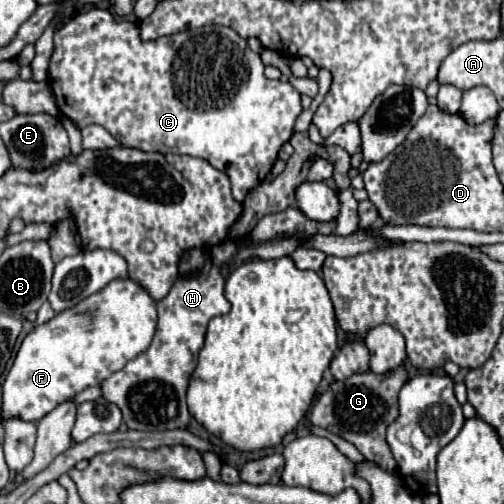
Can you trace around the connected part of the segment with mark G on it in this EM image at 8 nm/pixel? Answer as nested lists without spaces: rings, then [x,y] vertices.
[[[397,367],[395,371],[389,371],[385,375],[365,371],[365,373],[355,373],[347,381],[333,381],[327,387],[327,391],[315,401],[309,421],[315,427],[341,435],[343,439],[353,443],[365,459],[375,461],[379,467],[395,473],[397,463],[385,441],[385,429],[399,415],[397,393],[405,381],[407,381],[407,373],[403,367]]]

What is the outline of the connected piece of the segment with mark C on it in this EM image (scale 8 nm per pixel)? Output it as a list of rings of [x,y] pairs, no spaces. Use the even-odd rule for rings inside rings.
[[[89,9],[85,13],[77,13],[71,19],[67,19],[57,31],[55,31],[55,51],[51,55],[51,63],[49,63],[49,85],[53,89],[53,95],[57,99],[57,107],[59,111],[69,117],[79,129],[97,123],[103,125],[123,147],[133,147],[133,149],[141,149],[141,151],[157,151],[157,153],[177,153],[177,155],[191,155],[191,157],[199,157],[209,161],[217,171],[225,173],[231,179],[231,189],[233,189],[233,199],[235,201],[243,201],[245,195],[259,185],[267,173],[271,171],[273,163],[277,161],[277,153],[279,149],[291,139],[291,135],[295,133],[295,121],[301,115],[303,107],[301,107],[301,93],[293,89],[291,83],[281,83],[281,81],[271,81],[263,75],[263,63],[259,59],[257,53],[253,53],[247,45],[247,41],[243,37],[239,37],[233,29],[229,27],[219,27],[219,25],[207,25],[201,29],[191,29],[185,33],[177,33],[177,35],[169,35],[169,37],[161,37],[155,41],[141,41],[139,37],[139,27],[137,23],[131,21],[117,21],[110,11],[107,9]]]

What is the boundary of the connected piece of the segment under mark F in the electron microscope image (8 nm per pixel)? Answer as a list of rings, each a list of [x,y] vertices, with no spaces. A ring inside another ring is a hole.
[[[115,279],[111,281],[101,293],[95,293],[75,307],[57,313],[51,321],[37,325],[21,343],[21,349],[15,357],[11,371],[3,383],[3,405],[1,417],[3,419],[23,419],[23,421],[37,421],[45,413],[49,413],[55,405],[73,399],[85,387],[101,385],[117,369],[123,369],[127,361],[143,353],[155,333],[157,325],[157,311],[155,301],[131,279]]]

